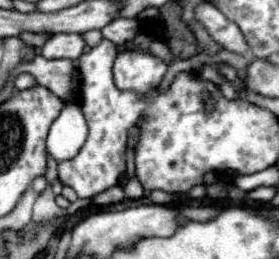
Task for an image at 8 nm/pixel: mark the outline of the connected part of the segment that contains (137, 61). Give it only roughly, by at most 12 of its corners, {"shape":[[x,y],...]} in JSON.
{"shape":[[122,51],[114,63],[118,89],[146,93],[168,65],[154,55]]}

